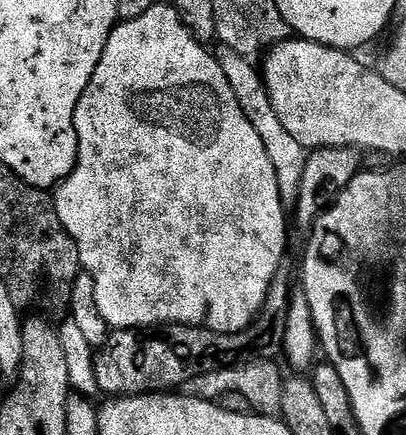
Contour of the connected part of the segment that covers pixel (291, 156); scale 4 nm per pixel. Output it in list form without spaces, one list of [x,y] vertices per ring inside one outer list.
[[[222,45],[216,46],[216,48],[213,51],[215,60],[221,65],[223,75],[227,78],[229,86],[238,92],[237,102],[239,106],[243,108],[243,113],[249,122],[257,129],[257,133],[269,153],[269,161],[279,178],[280,196],[287,201],[294,200],[299,193],[299,179],[303,176],[308,152],[289,134],[285,129],[285,125],[281,125],[281,121],[275,116],[275,111],[271,108],[271,100],[266,97],[258,99],[253,92],[247,91],[250,87],[256,86],[258,88],[260,86],[261,75],[257,70],[256,64],[254,67],[251,64],[254,62],[248,56],[233,53],[233,49]]]

